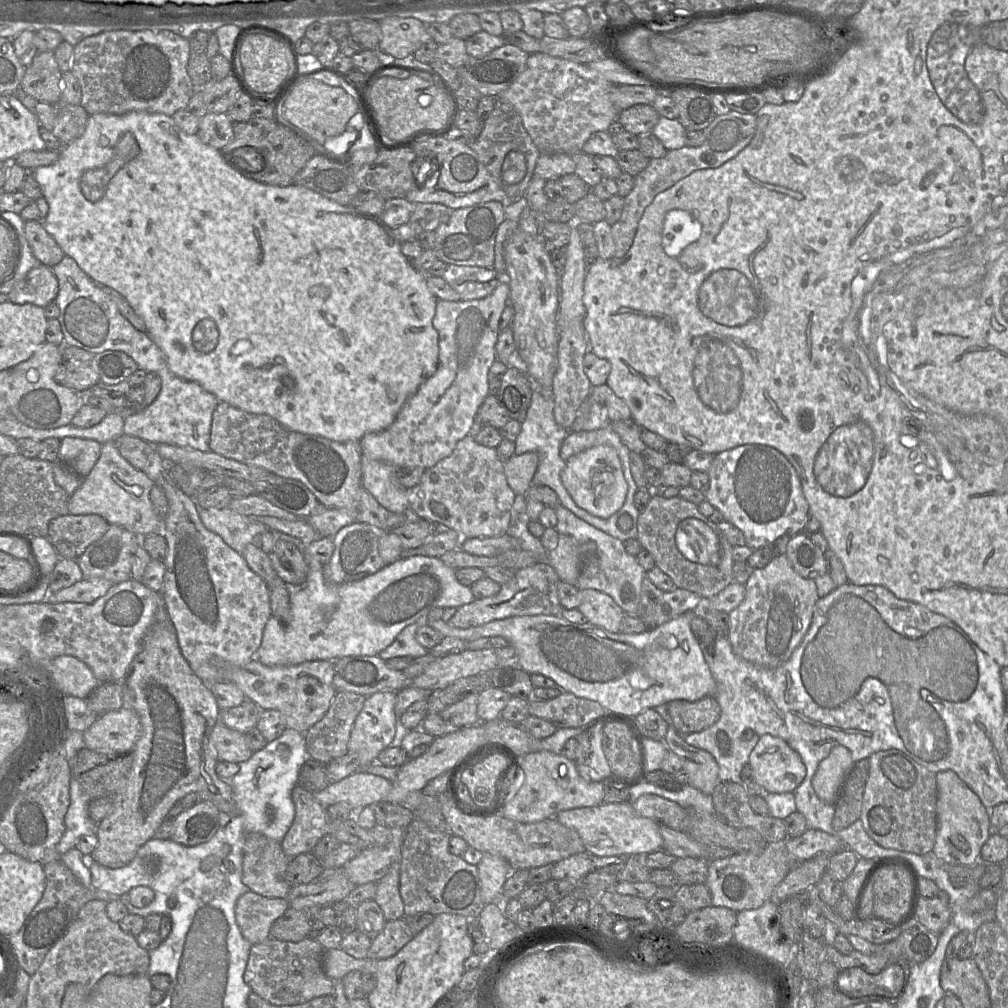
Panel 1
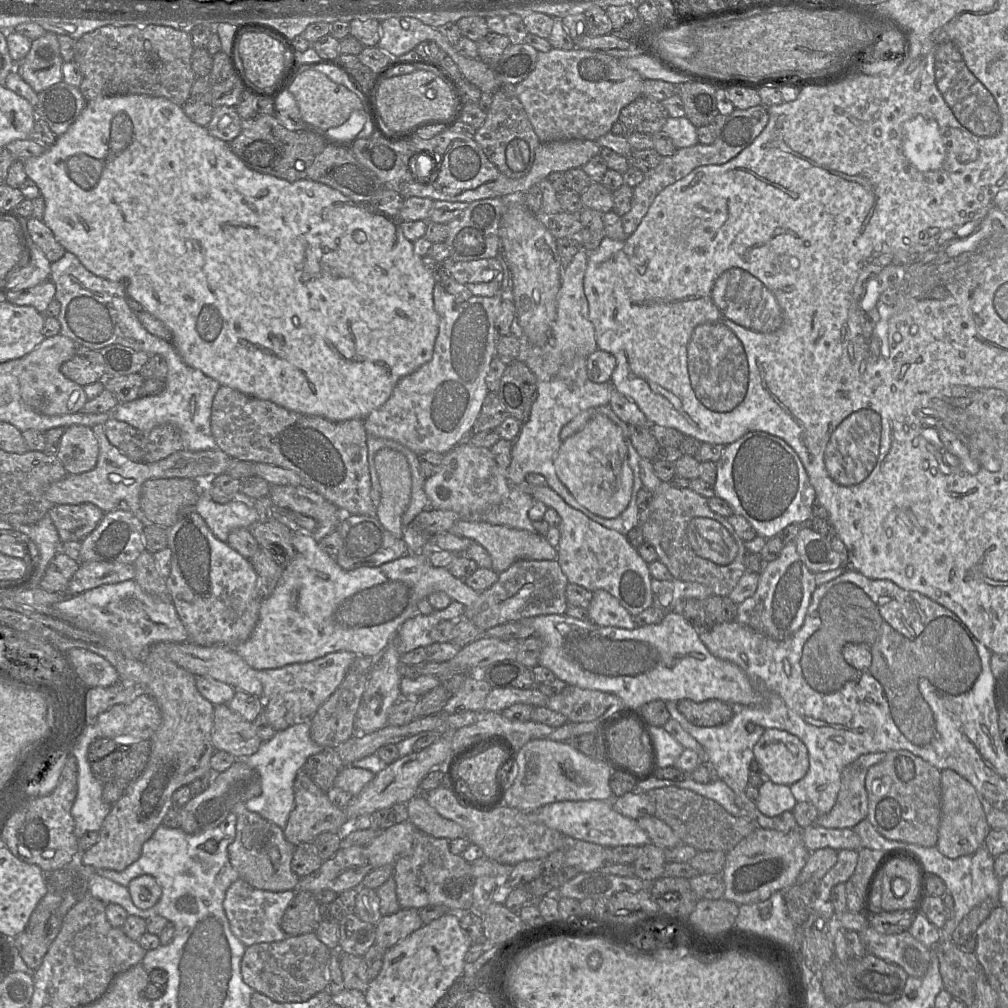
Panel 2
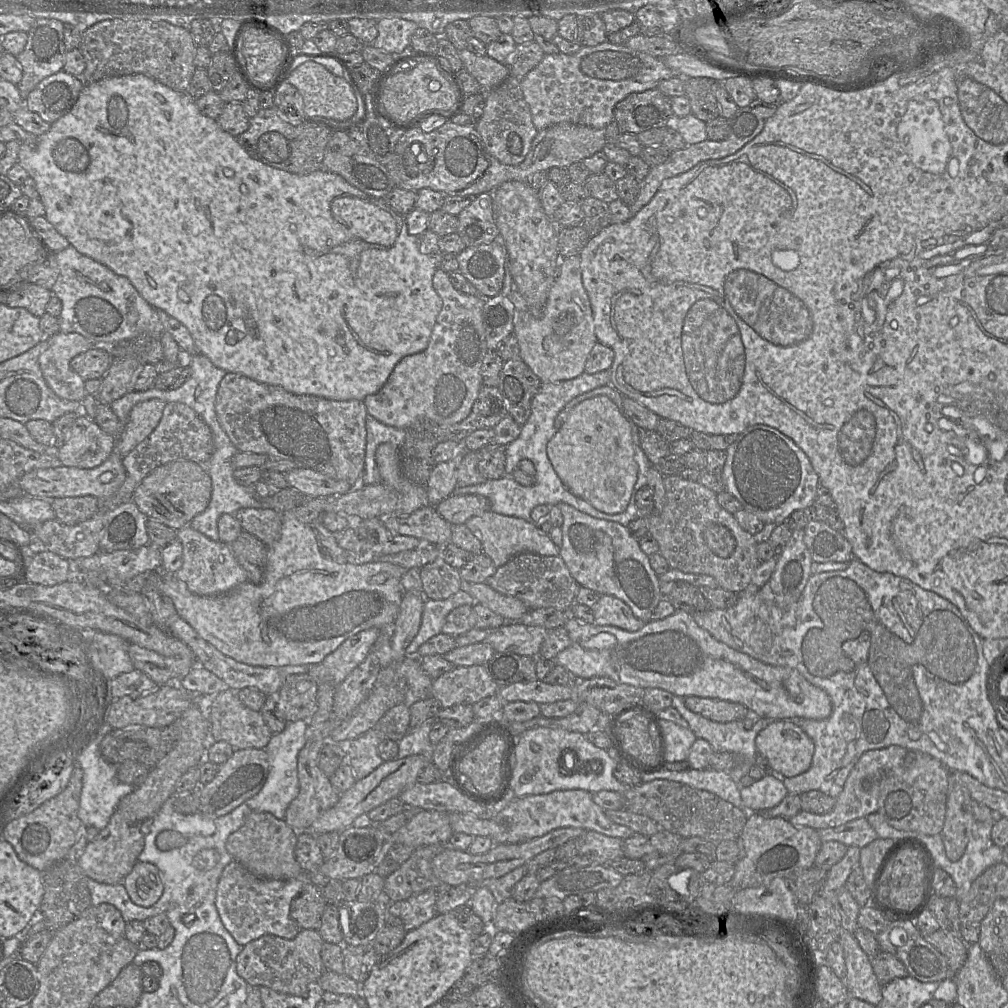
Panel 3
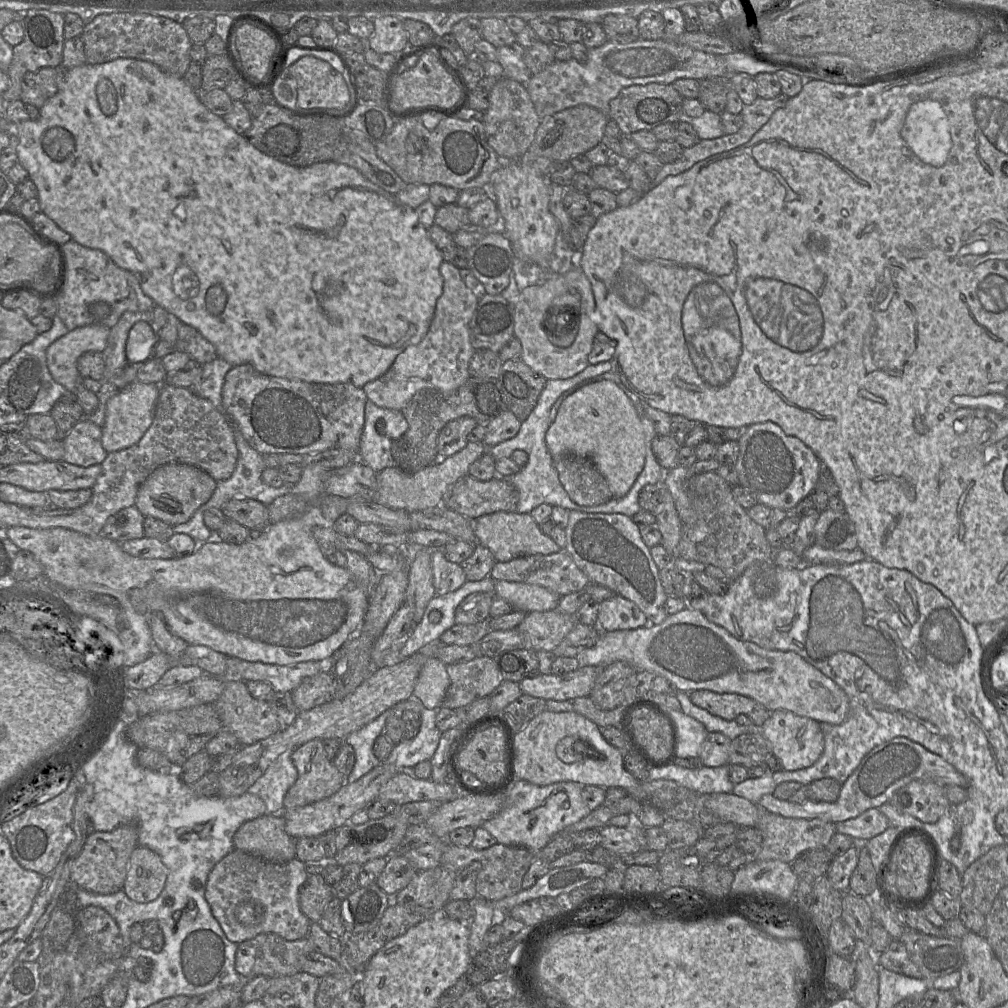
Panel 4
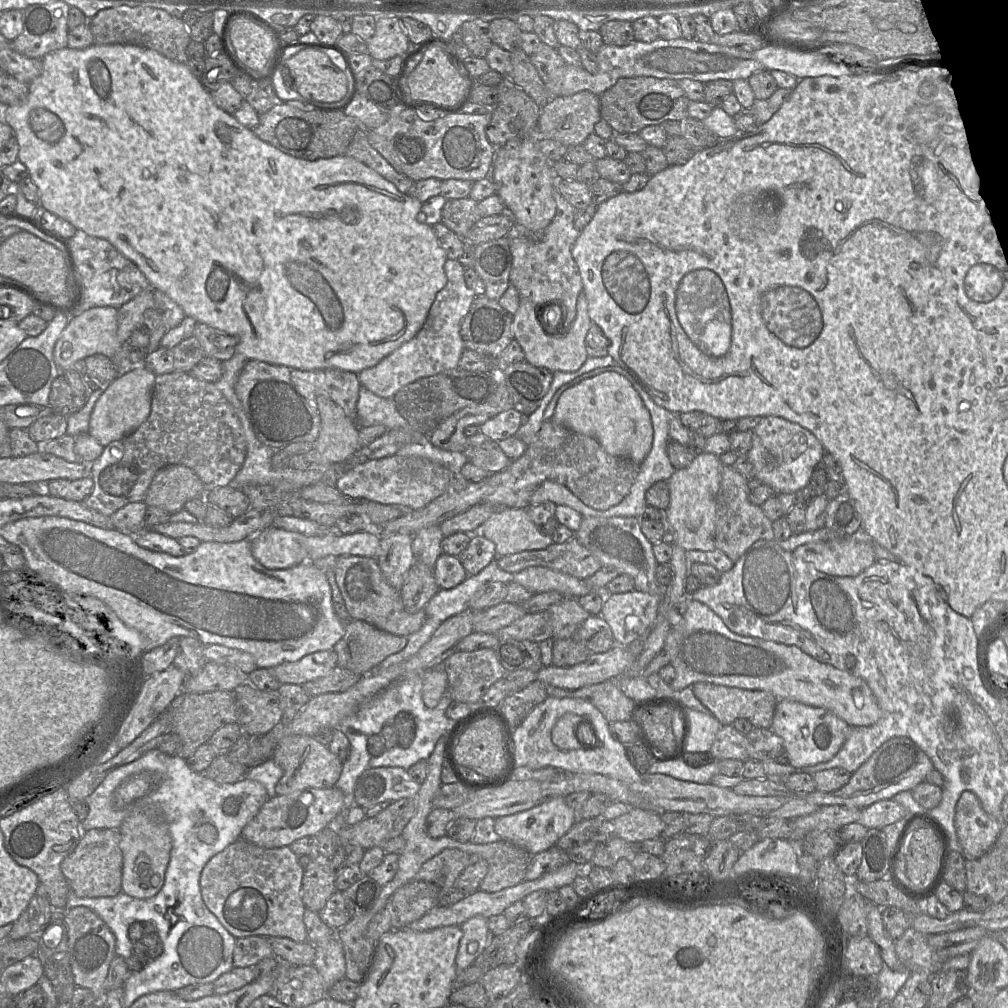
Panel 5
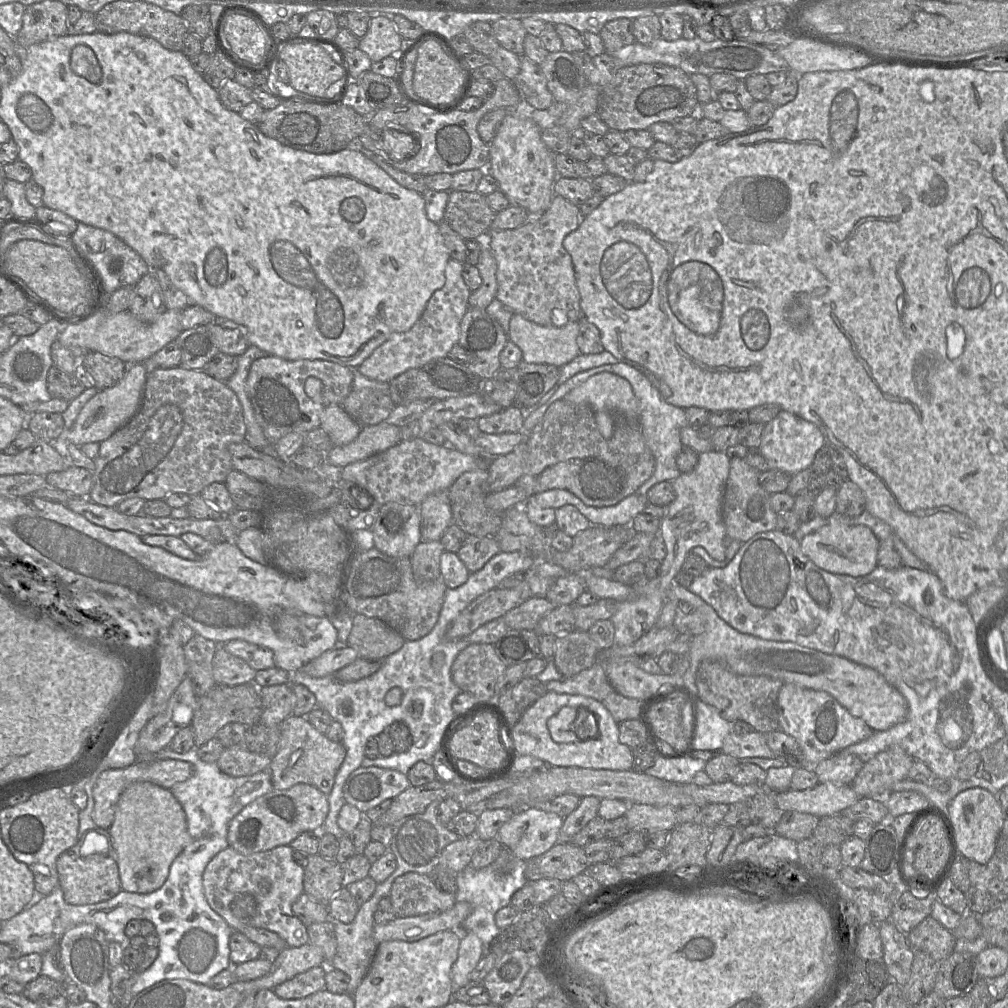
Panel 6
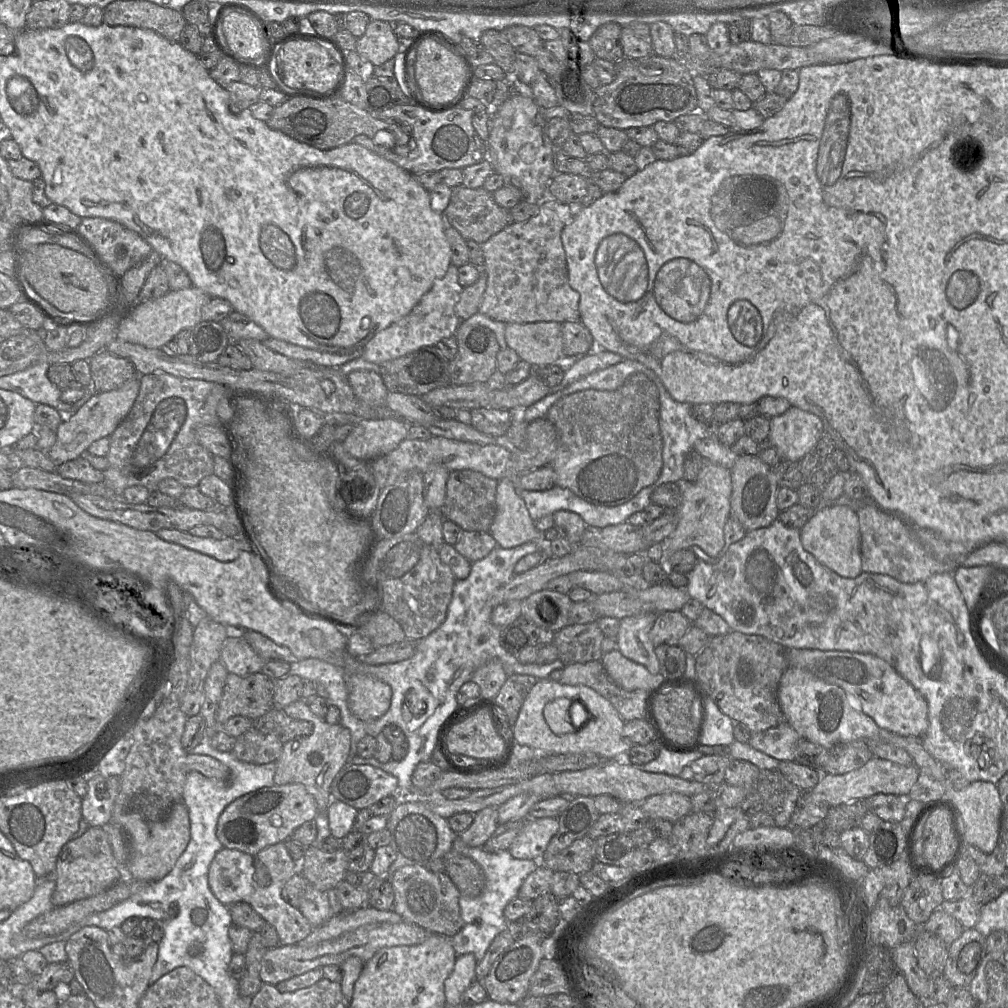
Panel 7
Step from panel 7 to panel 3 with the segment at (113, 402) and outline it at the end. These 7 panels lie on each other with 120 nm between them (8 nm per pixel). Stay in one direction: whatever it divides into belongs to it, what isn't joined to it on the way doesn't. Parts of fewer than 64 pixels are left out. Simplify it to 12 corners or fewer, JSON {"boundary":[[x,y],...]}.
{"boundary":[[159,399],[131,409],[114,451],[123,457],[158,425]]}

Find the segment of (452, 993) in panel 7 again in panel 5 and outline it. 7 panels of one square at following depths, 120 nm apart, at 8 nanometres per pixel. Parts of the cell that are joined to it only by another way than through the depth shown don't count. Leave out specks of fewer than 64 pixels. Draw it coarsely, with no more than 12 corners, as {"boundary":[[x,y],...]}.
{"boundary":[[472,917],[455,961],[457,972],[473,965],[491,936],[488,919]]}

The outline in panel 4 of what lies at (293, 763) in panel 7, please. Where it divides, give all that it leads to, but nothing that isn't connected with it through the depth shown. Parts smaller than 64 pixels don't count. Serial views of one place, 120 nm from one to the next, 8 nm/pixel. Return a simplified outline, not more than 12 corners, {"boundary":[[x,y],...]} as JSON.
{"boundary":[[322,739],[292,752],[298,777],[284,809],[335,794],[346,778]]}

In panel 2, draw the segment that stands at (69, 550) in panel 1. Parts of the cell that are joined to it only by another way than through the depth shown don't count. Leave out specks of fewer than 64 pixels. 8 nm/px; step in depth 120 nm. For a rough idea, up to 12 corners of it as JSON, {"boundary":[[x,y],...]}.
{"boundary":[[95,504],[50,511],[61,542],[82,542],[101,522]]}

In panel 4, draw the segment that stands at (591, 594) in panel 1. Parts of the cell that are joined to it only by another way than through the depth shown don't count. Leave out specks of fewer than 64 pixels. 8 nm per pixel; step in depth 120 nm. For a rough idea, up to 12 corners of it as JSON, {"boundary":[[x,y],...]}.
{"boundary":[[618,594],[600,603],[600,631],[647,625],[639,607]]}

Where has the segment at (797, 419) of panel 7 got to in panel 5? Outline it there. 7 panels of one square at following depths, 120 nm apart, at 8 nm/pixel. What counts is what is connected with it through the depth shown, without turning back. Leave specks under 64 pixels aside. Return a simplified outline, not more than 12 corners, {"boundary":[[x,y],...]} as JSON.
{"boundary":[[768,416],[752,430],[754,478],[804,488],[824,452],[809,430]]}

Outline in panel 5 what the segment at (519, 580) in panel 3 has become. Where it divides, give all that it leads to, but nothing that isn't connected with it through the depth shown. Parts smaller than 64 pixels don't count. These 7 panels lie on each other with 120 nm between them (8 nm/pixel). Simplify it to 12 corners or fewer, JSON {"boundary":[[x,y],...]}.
{"boundary":[[575,536],[497,557],[510,573],[541,566],[584,580],[602,567]]}

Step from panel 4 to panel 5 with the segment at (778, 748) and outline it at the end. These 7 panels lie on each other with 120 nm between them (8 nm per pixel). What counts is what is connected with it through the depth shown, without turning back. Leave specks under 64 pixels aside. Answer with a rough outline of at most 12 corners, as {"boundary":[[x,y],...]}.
{"boundary":[[782,699],[771,730],[788,763],[832,759],[850,726],[825,708]]}

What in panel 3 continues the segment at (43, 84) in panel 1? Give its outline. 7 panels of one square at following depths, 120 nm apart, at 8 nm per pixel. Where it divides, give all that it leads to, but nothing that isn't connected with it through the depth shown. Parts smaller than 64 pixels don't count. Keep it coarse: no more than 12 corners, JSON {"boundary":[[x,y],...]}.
{"boundary":[[36,19],[17,88],[24,101],[63,70],[64,24]]}

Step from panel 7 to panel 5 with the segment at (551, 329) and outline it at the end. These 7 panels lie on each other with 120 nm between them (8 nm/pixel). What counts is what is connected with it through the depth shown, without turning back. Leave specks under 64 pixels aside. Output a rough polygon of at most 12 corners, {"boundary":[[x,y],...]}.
{"boundary":[[584,292],[565,335],[544,330],[538,308],[520,299],[511,331],[524,361],[574,372],[588,358],[592,321]]}

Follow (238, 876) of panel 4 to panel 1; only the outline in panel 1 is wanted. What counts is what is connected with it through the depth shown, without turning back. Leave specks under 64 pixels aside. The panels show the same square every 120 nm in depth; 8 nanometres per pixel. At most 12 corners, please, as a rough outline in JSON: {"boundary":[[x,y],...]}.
{"boundary":[[248,891],[235,905],[242,936],[252,945],[269,939],[285,898]]}

